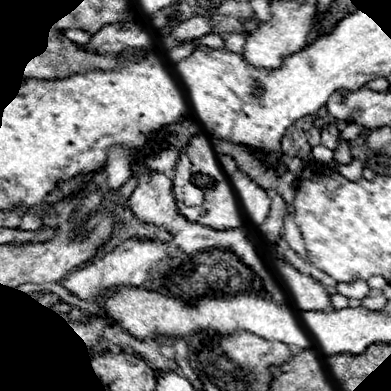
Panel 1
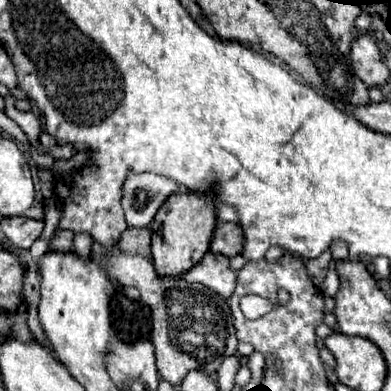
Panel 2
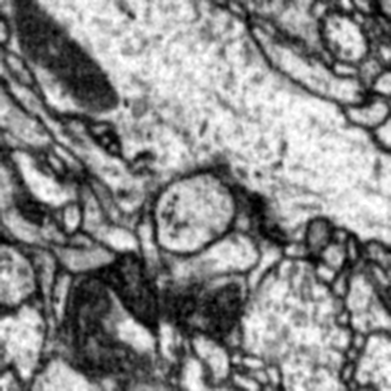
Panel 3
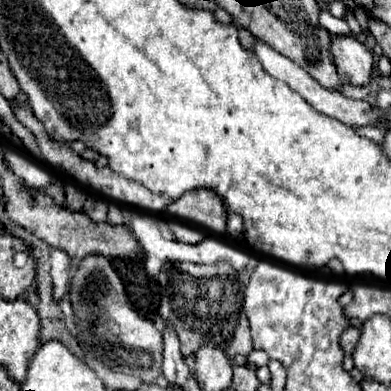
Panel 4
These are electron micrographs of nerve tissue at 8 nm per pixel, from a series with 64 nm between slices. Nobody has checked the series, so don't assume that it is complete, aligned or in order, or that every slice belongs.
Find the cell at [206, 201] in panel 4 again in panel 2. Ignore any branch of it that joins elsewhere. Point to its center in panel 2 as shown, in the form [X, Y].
[184, 231]

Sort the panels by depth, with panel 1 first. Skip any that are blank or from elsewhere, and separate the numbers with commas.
1, 3, 4, 2

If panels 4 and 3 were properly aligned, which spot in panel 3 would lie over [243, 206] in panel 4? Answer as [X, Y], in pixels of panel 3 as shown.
[247, 191]

